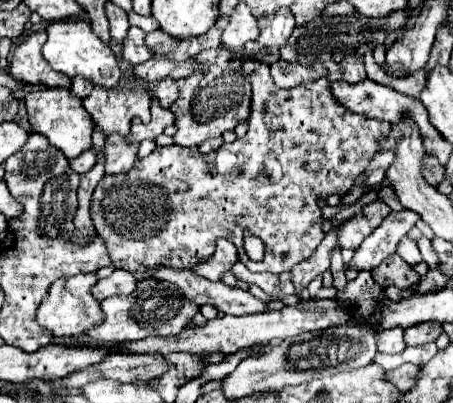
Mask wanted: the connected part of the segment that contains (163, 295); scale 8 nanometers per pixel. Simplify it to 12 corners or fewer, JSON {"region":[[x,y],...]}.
{"region":[[142,278],[102,300],[100,344],[174,336],[200,308],[170,282]]}

